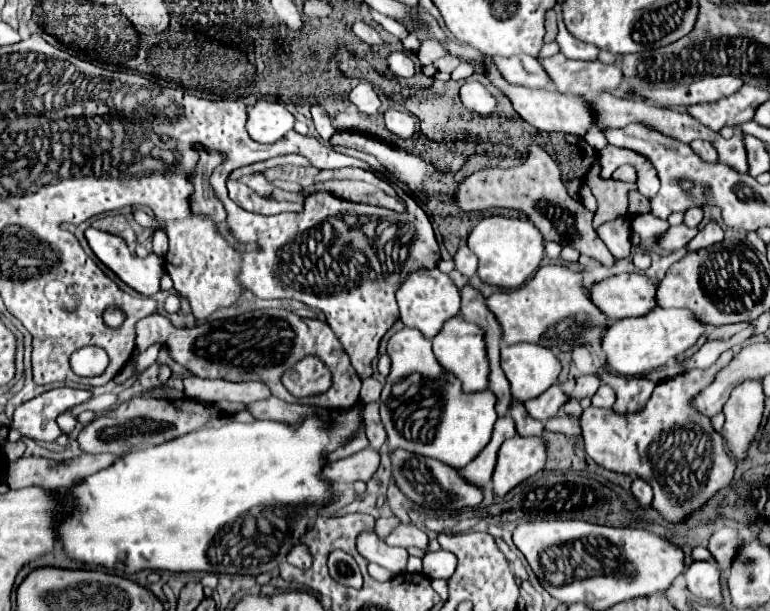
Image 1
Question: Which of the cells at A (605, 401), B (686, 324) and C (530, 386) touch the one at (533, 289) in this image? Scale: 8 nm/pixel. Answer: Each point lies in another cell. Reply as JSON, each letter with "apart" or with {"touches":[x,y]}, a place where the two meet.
{"A":"apart","B":{"touches":[605,328]},"C":{"touches":[530,342]}}

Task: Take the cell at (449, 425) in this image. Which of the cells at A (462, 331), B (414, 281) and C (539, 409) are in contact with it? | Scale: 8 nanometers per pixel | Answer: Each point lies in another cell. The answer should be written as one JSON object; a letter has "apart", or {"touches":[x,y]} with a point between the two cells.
{"A":{"touches":[451,372]},"B":{"touches":[419,331]},"C":"apart"}

